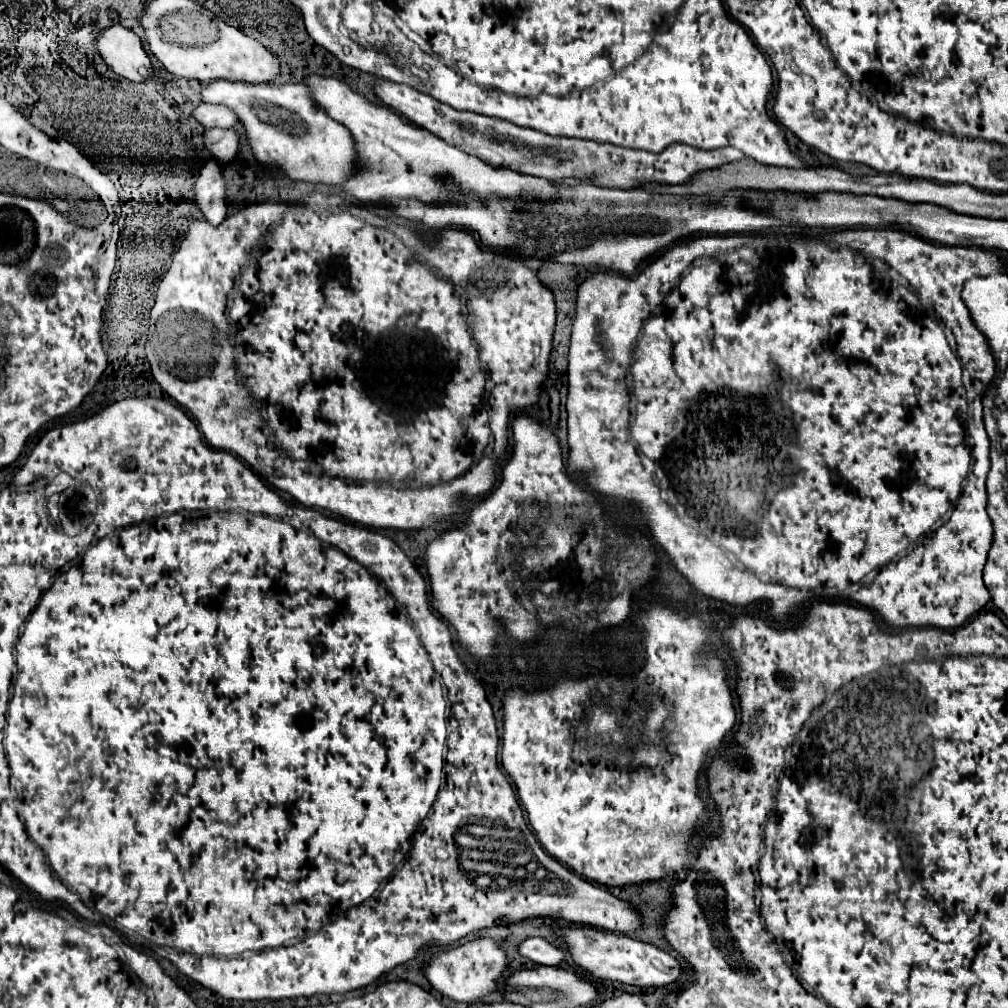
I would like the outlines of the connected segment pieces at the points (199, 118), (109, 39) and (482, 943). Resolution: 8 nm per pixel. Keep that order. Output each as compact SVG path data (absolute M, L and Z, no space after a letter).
M198 104L192 110L192 116L198 124L204 128L232 128L236 124L236 116L232 110L224 106L212 106L212 104Z
M120 24L102 30L94 38L94 50L104 58L110 70L126 80L142 82L152 78L150 58L142 48L140 38Z
M488 938L482 940L474 940L474 942L466 942L454 950L446 950L440 954L434 954L430 960L430 966L426 966L424 974L428 978L428 982L442 992L444 996L456 1000L456 1002L482 1002L496 986L498 976L504 972L506 966L506 954L504 950Z

